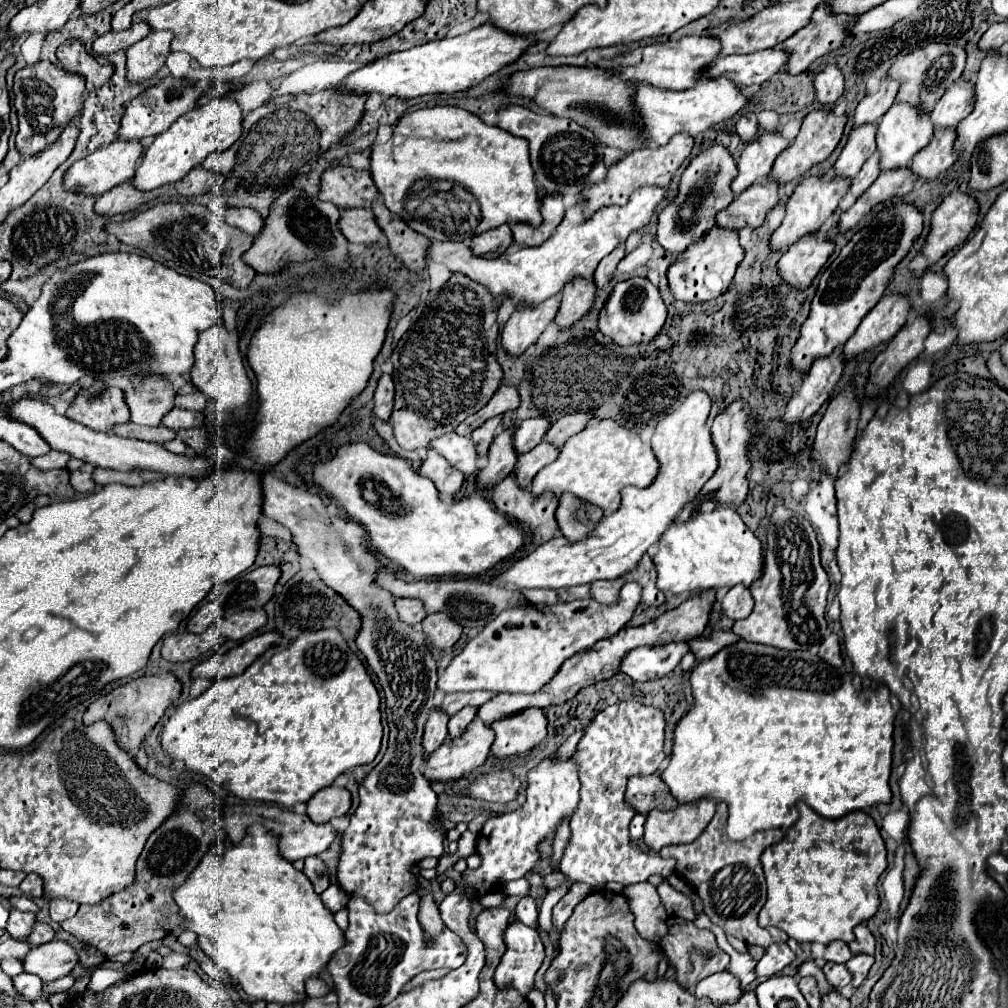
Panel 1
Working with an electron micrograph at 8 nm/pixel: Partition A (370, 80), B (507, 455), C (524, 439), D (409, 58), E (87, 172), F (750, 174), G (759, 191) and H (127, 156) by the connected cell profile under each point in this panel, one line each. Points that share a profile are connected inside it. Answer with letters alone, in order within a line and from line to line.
A D
B
C
E H
F
G

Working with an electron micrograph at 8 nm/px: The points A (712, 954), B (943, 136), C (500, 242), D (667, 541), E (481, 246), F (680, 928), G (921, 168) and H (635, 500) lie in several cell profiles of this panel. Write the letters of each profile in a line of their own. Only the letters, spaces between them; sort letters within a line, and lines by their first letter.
A F
B G
C E
D
H

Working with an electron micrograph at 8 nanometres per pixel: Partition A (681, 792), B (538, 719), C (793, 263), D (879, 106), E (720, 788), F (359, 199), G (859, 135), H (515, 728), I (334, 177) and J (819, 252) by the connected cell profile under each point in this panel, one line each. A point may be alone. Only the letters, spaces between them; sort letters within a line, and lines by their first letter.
A E
B H
C J
D
F I
G

